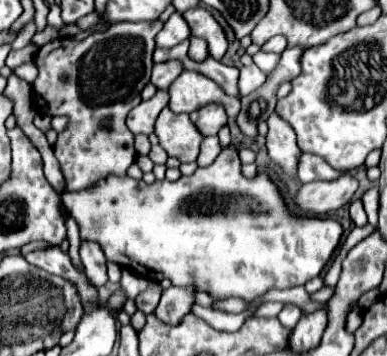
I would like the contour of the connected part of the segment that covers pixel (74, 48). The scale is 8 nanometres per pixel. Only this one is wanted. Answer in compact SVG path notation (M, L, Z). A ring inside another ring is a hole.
M159 20L153 22L117 22L105 32L89 34L83 40L57 38L43 48L39 48L35 56L35 64L39 68L39 76L33 84L33 98L43 114L51 116L67 116L69 124L58 134L53 146L69 192L81 190L99 182L107 176L125 176L127 168L135 162L137 152L133 148L133 132L127 128L125 118L129 110L133 110L141 102L141 90L151 78L153 60L151 54L155 50L155 36L163 28Z

